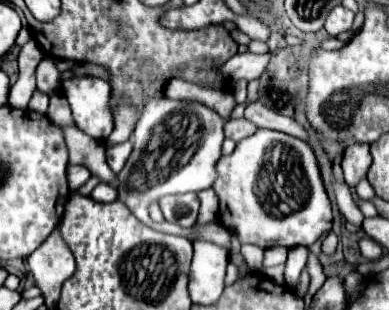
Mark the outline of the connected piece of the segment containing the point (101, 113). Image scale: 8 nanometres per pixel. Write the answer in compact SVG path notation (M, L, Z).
M72 77L72 79L62 79L62 93L72 107L72 115L76 119L78 129L82 129L84 133L88 133L90 137L94 137L98 141L106 141L114 127L112 111L108 107L110 85L98 77Z

